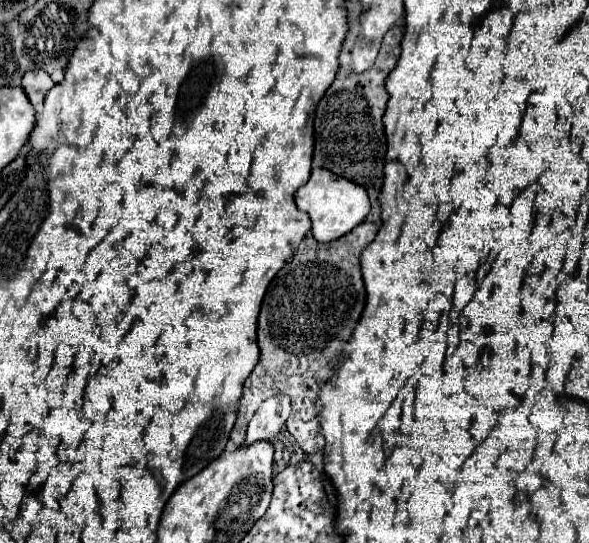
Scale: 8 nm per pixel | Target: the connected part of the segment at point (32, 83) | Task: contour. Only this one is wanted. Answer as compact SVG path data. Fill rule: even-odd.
M32 69L32 71L28 71L28 73L24 75L24 79L22 79L22 89L24 89L24 93L26 93L28 99L30 99L30 103L32 103L36 109L42 107L44 95L46 95L46 91L48 91L52 85L54 85L54 81L52 81L52 79L46 75L46 71L42 71L42 69Z

